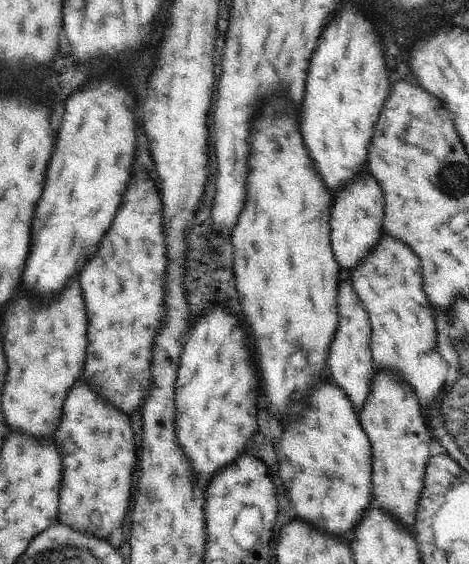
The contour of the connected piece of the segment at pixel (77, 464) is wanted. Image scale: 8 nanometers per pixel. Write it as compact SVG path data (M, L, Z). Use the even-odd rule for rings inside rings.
M77 380L65 400L55 444L59 454L63 454L59 520L75 530L111 538L127 514L133 484L131 474L137 466L129 416L93 392L87 380Z

